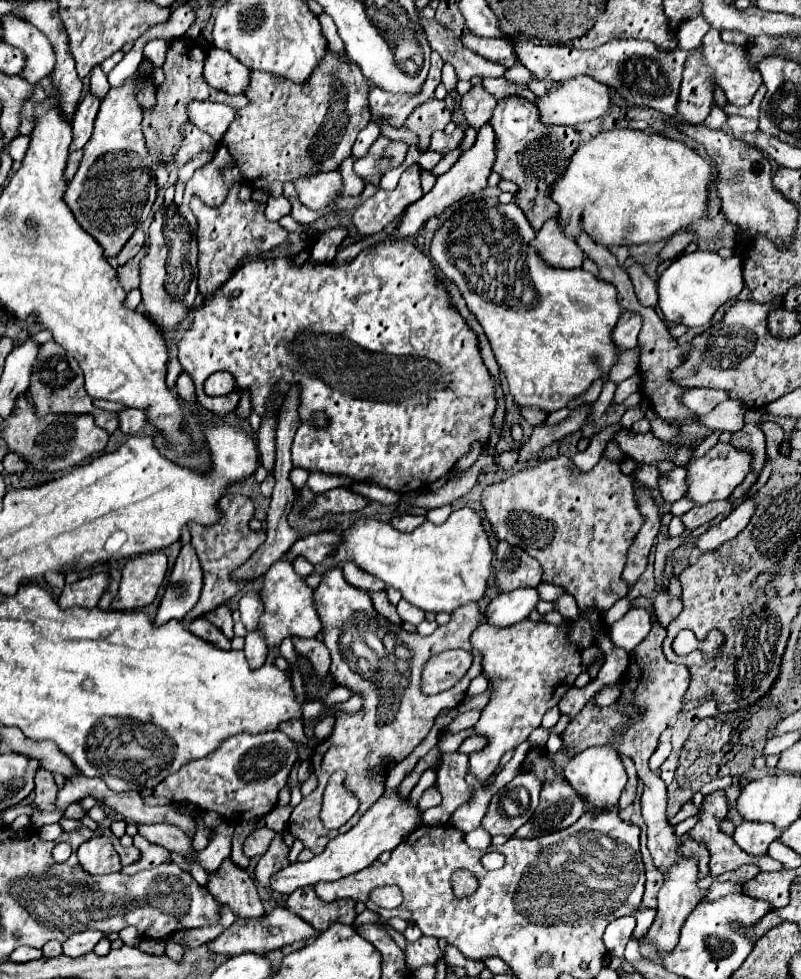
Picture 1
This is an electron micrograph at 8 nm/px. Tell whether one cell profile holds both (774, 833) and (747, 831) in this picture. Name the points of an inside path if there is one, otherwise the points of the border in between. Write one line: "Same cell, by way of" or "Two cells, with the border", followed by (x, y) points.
Same cell, by way of (762, 832)

